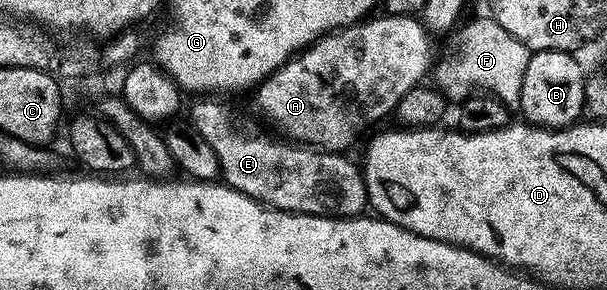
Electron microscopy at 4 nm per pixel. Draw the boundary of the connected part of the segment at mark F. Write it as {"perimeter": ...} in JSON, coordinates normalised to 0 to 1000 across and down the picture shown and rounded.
{"perimeter":[[[806,55],[781,62],[764,90],[753,107],[755,176],[736,214],[720,217],[720,307],[741,345],[761,345],[783,317],[799,317],[815,324],[825,352],[842,372],[852,369],[860,348],[863,248],[873,217],[876,176],[857,152],[850,124],[830,110],[830,97],[824,97],[824,83]]]}

